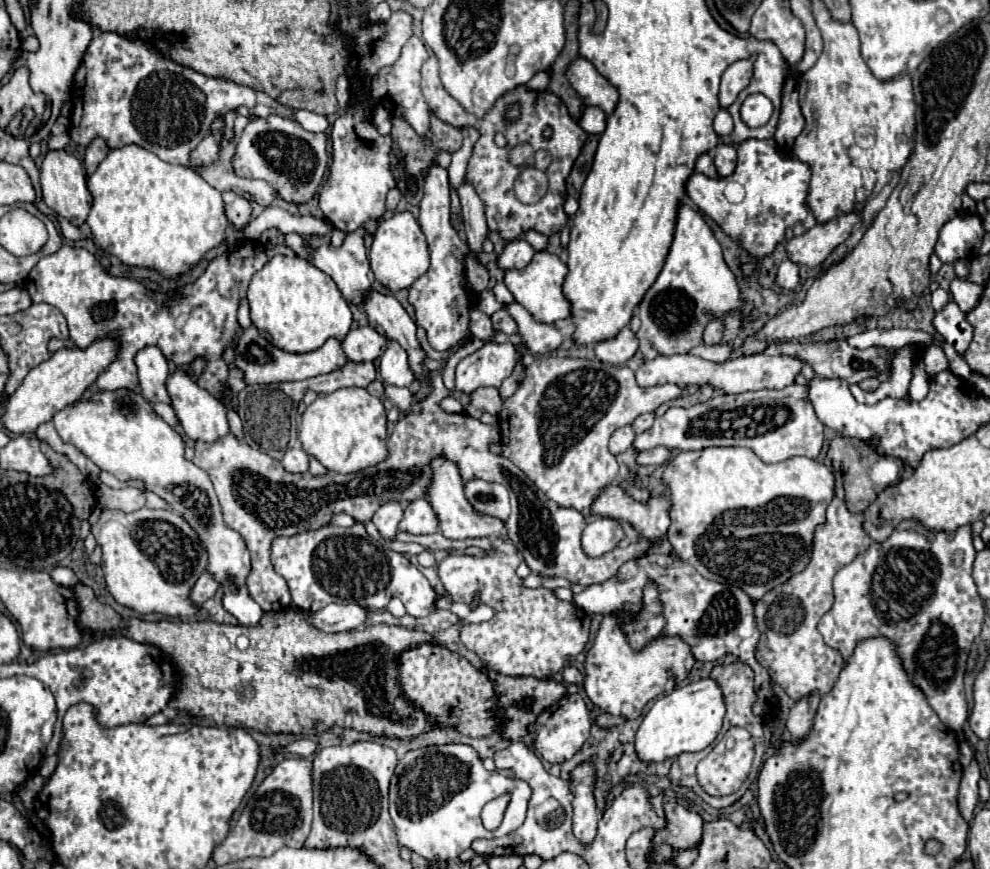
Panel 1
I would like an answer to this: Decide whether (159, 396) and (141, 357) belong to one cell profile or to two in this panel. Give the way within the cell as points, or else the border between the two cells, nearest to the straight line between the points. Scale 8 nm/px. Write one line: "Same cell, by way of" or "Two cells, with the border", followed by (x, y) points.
Same cell, by way of (156, 383), (149, 373)

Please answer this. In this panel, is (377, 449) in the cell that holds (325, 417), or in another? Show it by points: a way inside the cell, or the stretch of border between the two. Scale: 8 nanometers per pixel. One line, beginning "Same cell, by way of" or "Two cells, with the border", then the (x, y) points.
Same cell, by way of (346, 428)

